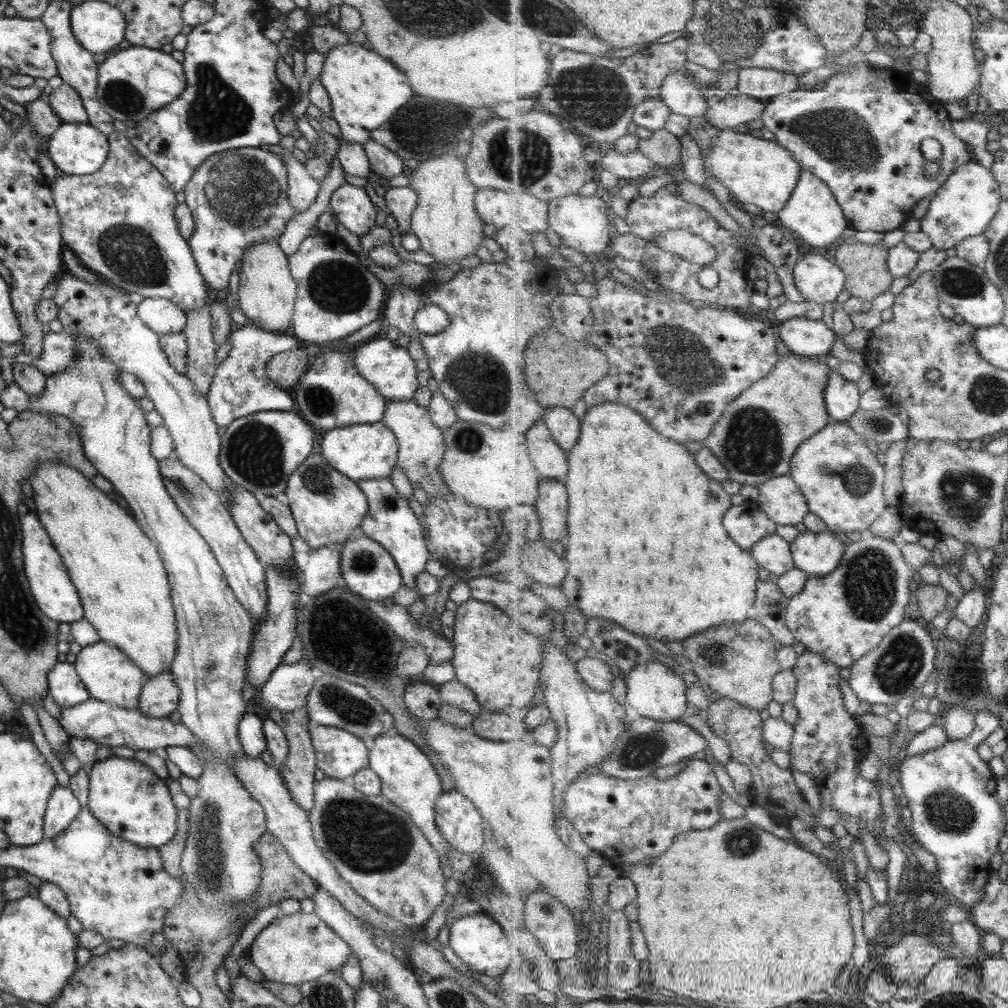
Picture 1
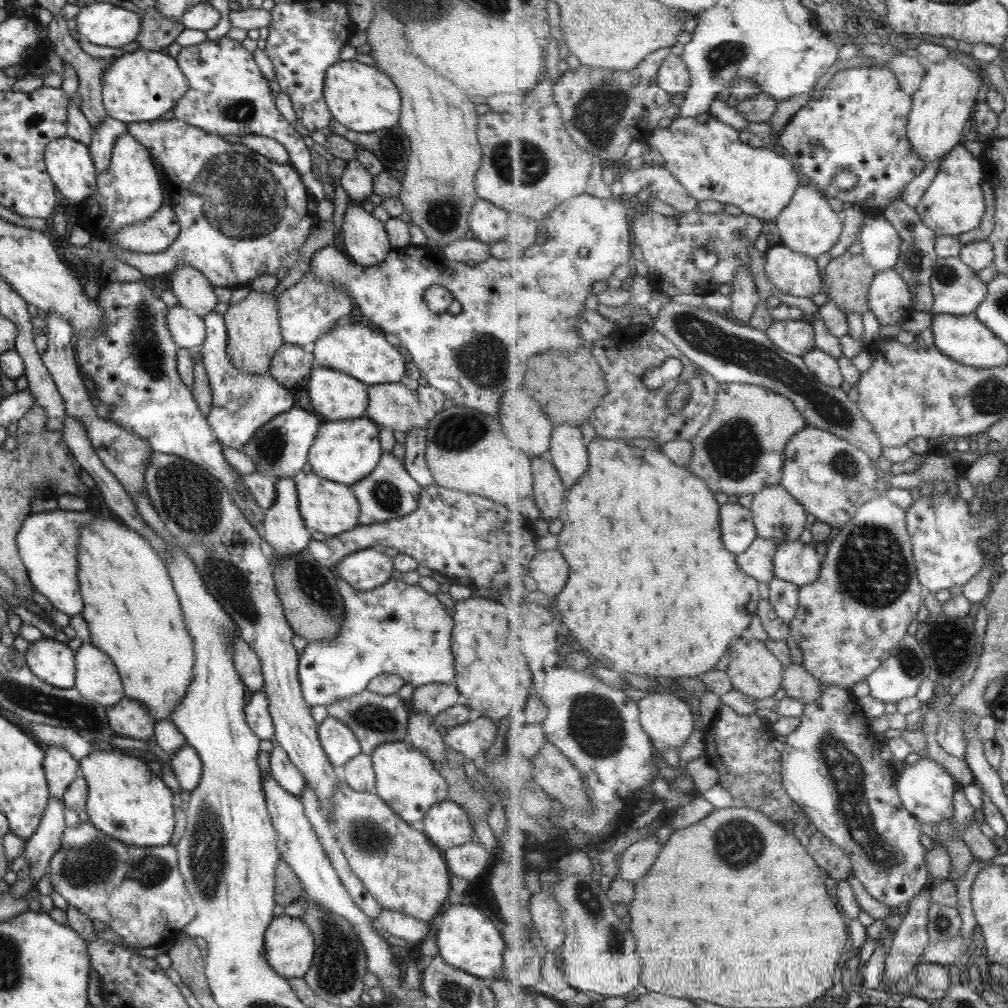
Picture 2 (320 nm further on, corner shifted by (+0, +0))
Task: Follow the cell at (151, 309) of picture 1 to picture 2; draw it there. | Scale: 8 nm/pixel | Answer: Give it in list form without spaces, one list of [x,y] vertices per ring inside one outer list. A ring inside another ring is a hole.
[[[177,304],[166,314],[167,332],[179,349],[188,352],[199,349],[205,337],[204,322],[200,316]]]

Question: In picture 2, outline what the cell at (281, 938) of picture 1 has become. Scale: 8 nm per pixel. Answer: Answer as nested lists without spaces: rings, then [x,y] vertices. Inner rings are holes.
[[[284,913],[267,925],[263,946],[267,965],[286,979],[303,978],[315,956],[309,929],[298,917]]]

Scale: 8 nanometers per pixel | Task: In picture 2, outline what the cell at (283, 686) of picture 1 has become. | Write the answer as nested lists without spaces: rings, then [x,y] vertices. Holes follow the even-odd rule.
[[[338,576],[336,585],[345,606],[336,635],[332,639],[311,641],[306,644],[301,654],[298,654],[299,686],[302,699],[309,706],[327,706],[342,698],[359,694],[366,689],[369,679],[379,673],[394,674],[413,688],[424,684],[453,684],[455,668],[450,632],[454,622],[434,594],[427,593],[417,583],[407,584],[401,579],[393,578],[367,592],[355,592]]]

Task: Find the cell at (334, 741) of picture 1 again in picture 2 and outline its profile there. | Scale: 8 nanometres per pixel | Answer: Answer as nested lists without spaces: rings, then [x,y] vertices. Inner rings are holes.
[[[327,715],[317,725],[316,733],[325,756],[337,771],[360,753],[356,736],[340,720]]]

